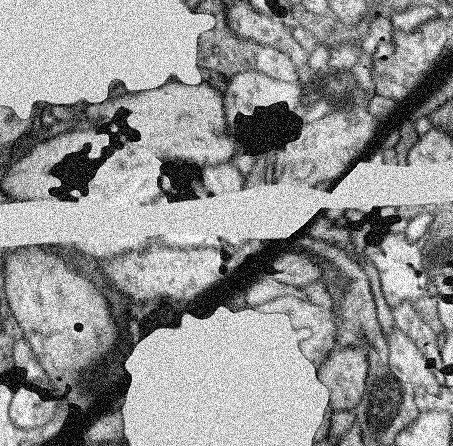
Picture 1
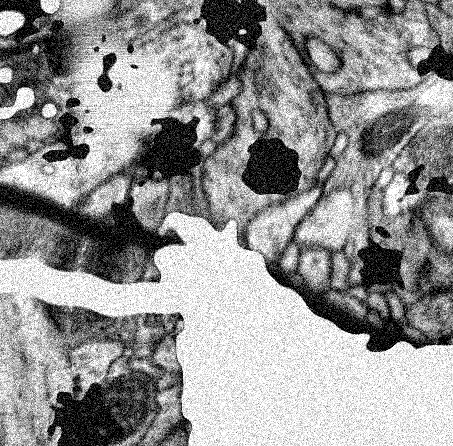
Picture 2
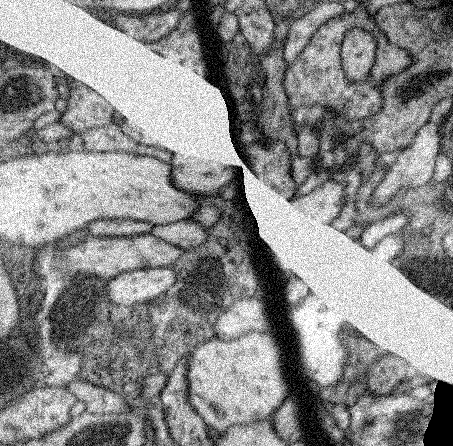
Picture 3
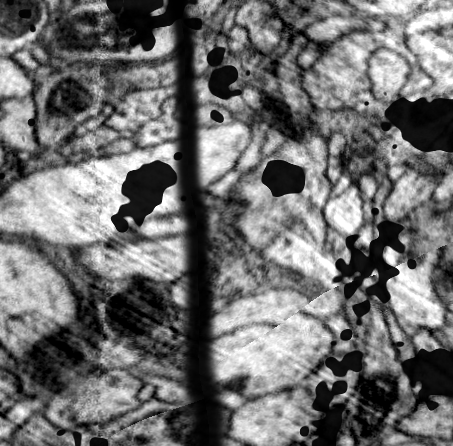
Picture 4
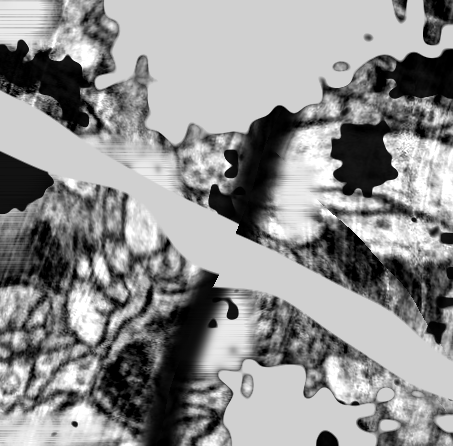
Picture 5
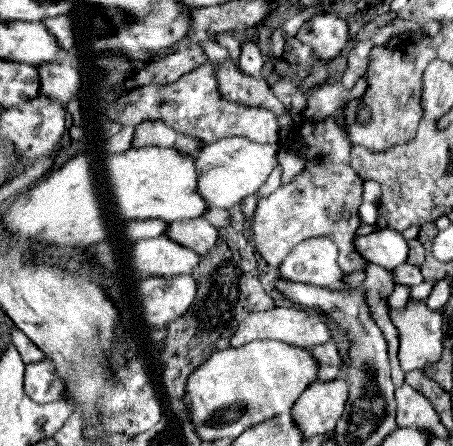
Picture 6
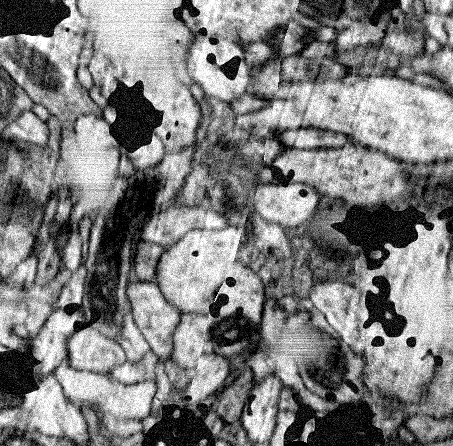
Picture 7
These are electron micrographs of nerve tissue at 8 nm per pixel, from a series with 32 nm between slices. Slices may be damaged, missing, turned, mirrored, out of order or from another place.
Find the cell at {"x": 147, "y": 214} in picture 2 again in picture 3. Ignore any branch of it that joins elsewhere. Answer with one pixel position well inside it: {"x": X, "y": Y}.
{"x": 187, "y": 235}

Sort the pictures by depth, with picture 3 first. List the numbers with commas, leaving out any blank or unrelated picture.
3, 4, 1, 6, 5, 7, 2

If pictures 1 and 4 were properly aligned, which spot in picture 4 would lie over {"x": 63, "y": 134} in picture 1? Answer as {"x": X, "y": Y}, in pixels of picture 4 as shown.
{"x": 38, "y": 170}

